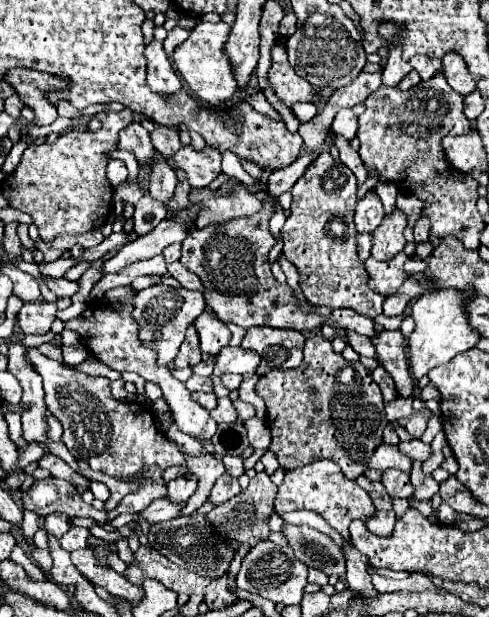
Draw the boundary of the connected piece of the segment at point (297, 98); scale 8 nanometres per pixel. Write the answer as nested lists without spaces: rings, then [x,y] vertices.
[[[278,40],[272,48],[272,68],[270,68],[270,82],[276,90],[276,94],[290,106],[294,102],[312,102],[316,100],[316,92],[312,90],[312,84],[308,84],[304,78],[300,78],[286,58],[284,42]]]

